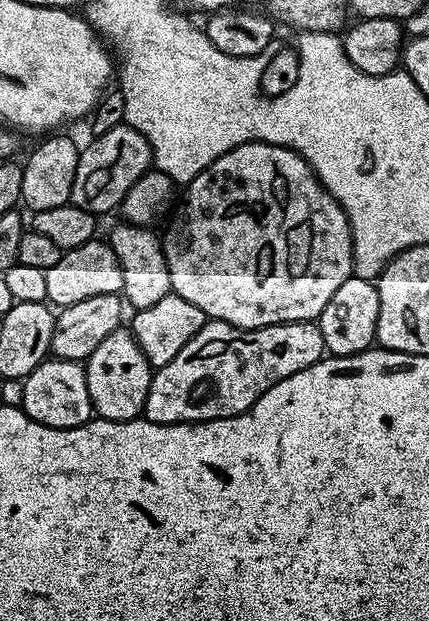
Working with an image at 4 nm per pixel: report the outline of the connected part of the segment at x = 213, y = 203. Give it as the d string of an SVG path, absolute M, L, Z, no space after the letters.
M249 141L215 159L215 163L211 163L196 179L184 186L183 193L185 198L182 201L180 198L172 214L173 222L163 232L167 271L171 275L172 292L187 299L187 303L195 303L195 307L199 307L199 311L203 311L206 318L225 321L237 329L262 329L268 325L296 321L316 322L323 307L327 307L331 300L331 295L335 295L335 291L343 287L345 280L353 276L353 236L345 212L342 211L340 203L321 186L321 181L313 174L313 168L294 149L268 145L262 141Z

